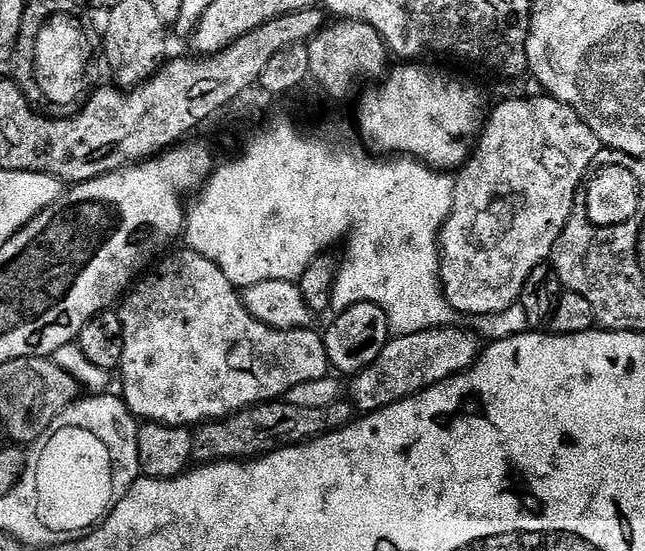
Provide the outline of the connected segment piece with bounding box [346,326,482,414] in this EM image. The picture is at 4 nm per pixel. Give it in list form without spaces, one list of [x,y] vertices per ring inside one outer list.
[[[456,327],[423,328],[418,334],[393,335],[374,362],[351,377],[352,385],[346,388],[347,395],[352,395],[351,403],[361,413],[376,412],[467,372],[480,358],[482,340],[475,331]]]

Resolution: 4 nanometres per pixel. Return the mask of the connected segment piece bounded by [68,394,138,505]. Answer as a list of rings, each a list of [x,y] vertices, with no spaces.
[[[113,394],[89,395],[87,397],[88,400],[83,400],[83,398],[77,399],[68,409],[70,409],[71,412],[76,412],[76,416],[78,416],[78,418],[74,420],[76,426],[72,426],[72,428],[74,428],[72,432],[76,432],[76,428],[80,428],[80,432],[86,430],[86,432],[90,434],[88,438],[94,436],[98,442],[102,442],[102,446],[104,446],[104,450],[106,450],[106,454],[108,454],[108,476],[110,476],[108,501],[113,505],[125,492],[128,491],[129,488],[132,487],[133,484],[136,483],[138,479],[138,457],[136,454],[138,421],[136,417],[129,412],[128,407],[124,405],[123,399],[121,399],[119,395],[112,395]]]

